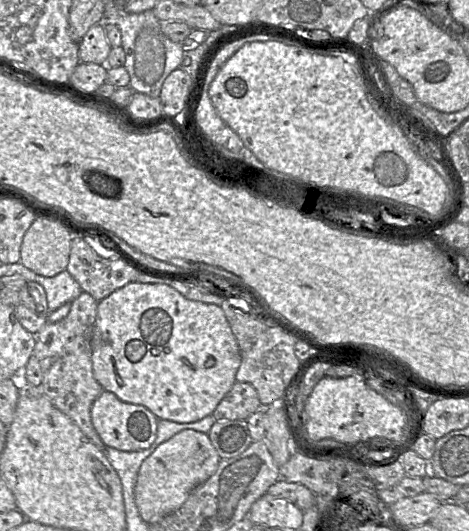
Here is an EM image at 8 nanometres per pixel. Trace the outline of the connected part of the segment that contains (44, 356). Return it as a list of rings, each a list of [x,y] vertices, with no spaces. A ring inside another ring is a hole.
[[[83,291],[72,301],[70,312],[64,319],[56,323],[47,322],[34,334],[33,355],[37,357],[43,374],[40,392],[68,416],[93,444],[103,449],[104,445],[91,422],[92,404],[104,390],[94,378],[91,360],[91,339],[98,302]]]

